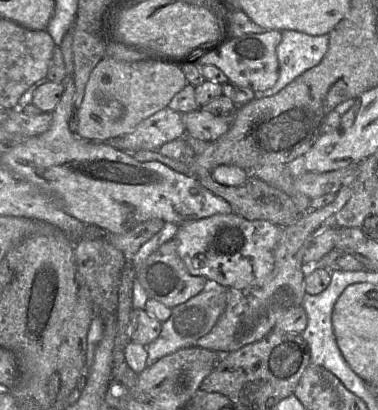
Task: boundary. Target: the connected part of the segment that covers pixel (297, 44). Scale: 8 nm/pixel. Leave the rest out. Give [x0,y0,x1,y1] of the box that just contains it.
[257,30,329,98]

